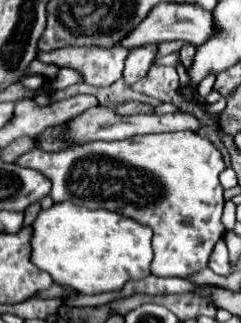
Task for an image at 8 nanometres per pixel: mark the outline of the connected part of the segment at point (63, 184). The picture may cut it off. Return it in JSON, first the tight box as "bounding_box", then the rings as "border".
{"bounding_box":[17,132,225,278],"border":[[[167,132],[167,134],[143,134],[123,142],[93,142],[75,148],[63,148],[61,152],[45,152],[43,148],[33,148],[17,158],[19,166],[35,168],[43,172],[53,188],[51,198],[55,202],[73,202],[85,208],[107,208],[129,216],[141,224],[153,228],[155,234],[155,258],[151,264],[153,276],[179,276],[189,278],[209,266],[209,256],[215,244],[225,236],[223,216],[223,186],[219,184],[219,172],[225,168],[221,152],[195,132]]]}

